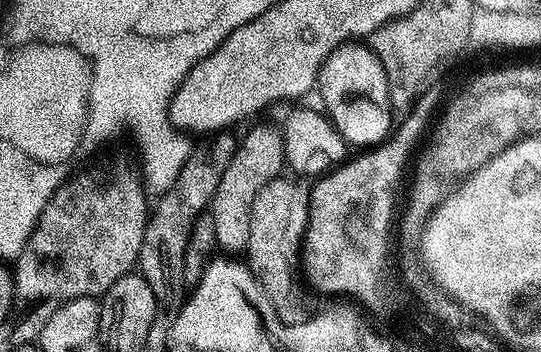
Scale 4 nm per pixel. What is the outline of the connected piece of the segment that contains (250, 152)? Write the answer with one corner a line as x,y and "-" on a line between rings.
252,127
237,142
236,152
226,165
226,173
222,173
222,181
218,181
218,189
212,194
210,214
214,221
214,237
216,246
221,252
247,252
250,241
250,213
254,205
254,197
271,181
281,178
285,170
284,137
279,130
272,127

